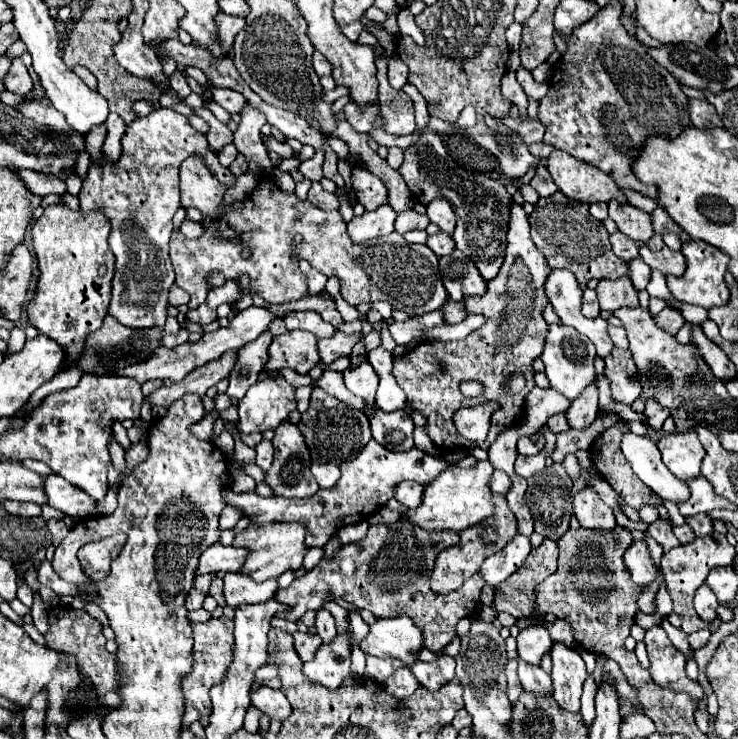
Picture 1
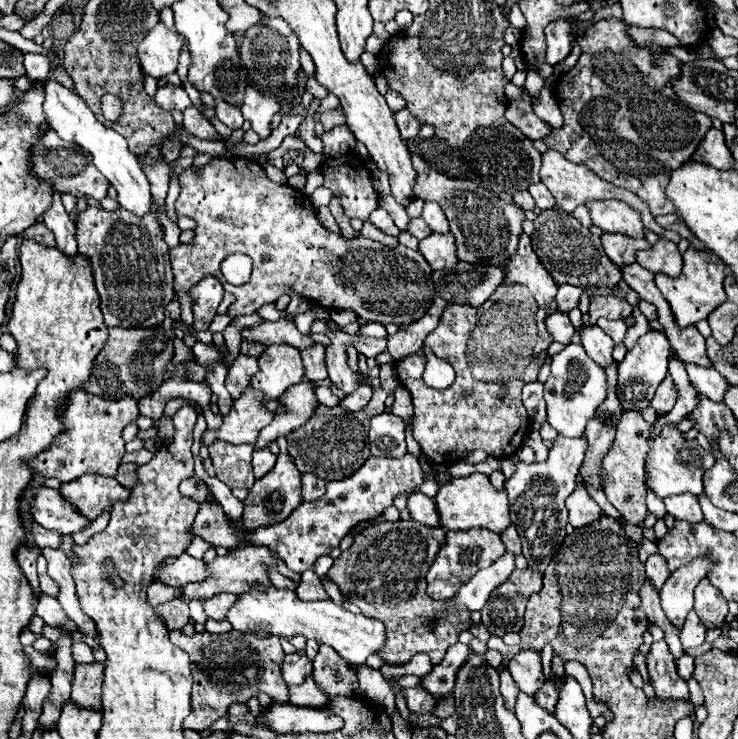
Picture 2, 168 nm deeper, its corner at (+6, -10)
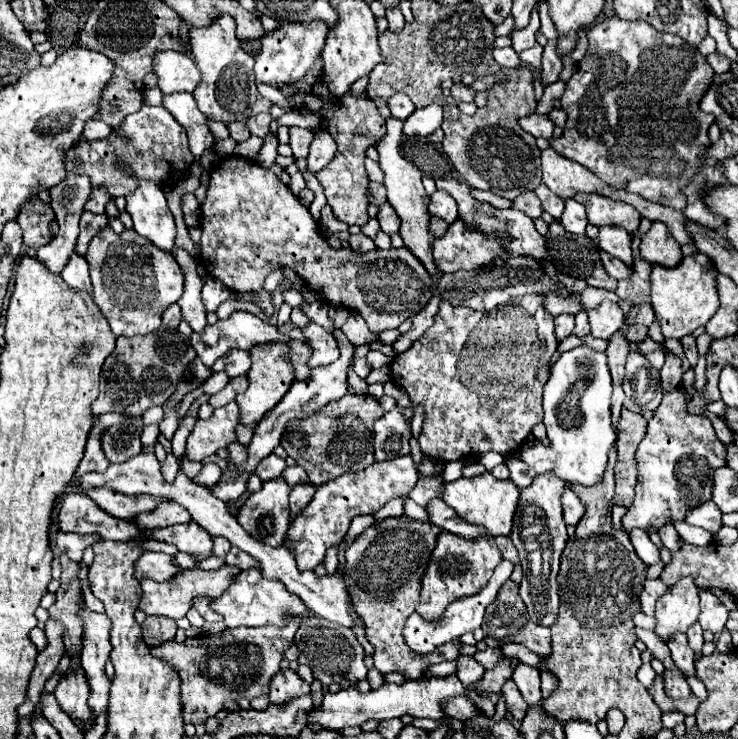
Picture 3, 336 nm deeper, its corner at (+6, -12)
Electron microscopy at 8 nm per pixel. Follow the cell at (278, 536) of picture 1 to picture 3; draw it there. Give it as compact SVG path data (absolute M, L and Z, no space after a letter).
M224 564L222 568L212 570L212 572L204 572L204 570L198 570L198 568L180 570L172 580L166 580L166 582L142 580L142 582L140 582L142 598L140 598L138 608L140 608L142 612L146 612L148 616L158 614L158 616L174 618L174 620L184 618L186 612L192 608L192 600L194 600L196 596L210 596L210 598L220 596L220 592L224 592L224 590L228 588L228 584L232 582L232 576L236 576L236 572L240 572L240 568L234 568L234 566Z

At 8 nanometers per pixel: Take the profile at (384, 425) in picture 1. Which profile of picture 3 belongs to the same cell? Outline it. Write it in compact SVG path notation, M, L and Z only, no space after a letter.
M398 408L376 420L374 432L374 456L378 462L410 454L412 426L406 422L406 416Z

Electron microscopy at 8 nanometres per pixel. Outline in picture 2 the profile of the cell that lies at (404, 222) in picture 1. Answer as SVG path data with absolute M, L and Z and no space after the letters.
M414 218L414 220L410 220L410 224L408 224L408 232L410 232L412 236L416 236L418 240L422 240L422 238L426 238L426 236L432 234L432 230L422 222L422 218Z

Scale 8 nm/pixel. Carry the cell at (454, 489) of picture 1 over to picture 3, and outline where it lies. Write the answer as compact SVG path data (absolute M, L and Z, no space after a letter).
M484 472L474 478L458 478L444 488L442 500L458 512L460 518L468 520L470 524L484 524L494 536L508 536L512 530L512 520L516 514L520 490L512 480L498 480L492 472Z

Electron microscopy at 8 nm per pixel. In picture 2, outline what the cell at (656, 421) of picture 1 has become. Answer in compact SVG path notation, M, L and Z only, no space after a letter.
M670 376L664 378L664 382L660 382L660 386L656 388L656 394L654 398L650 400L650 406L656 410L656 414L664 414L664 412L670 412L672 406L676 404L676 386L672 382Z

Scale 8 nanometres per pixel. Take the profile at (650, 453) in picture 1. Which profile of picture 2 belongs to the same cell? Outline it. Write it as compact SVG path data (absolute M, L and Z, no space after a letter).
M682 494L682 498L664 498L664 504L666 504L666 512L678 520L688 520L688 522L702 520L702 510L694 494Z

